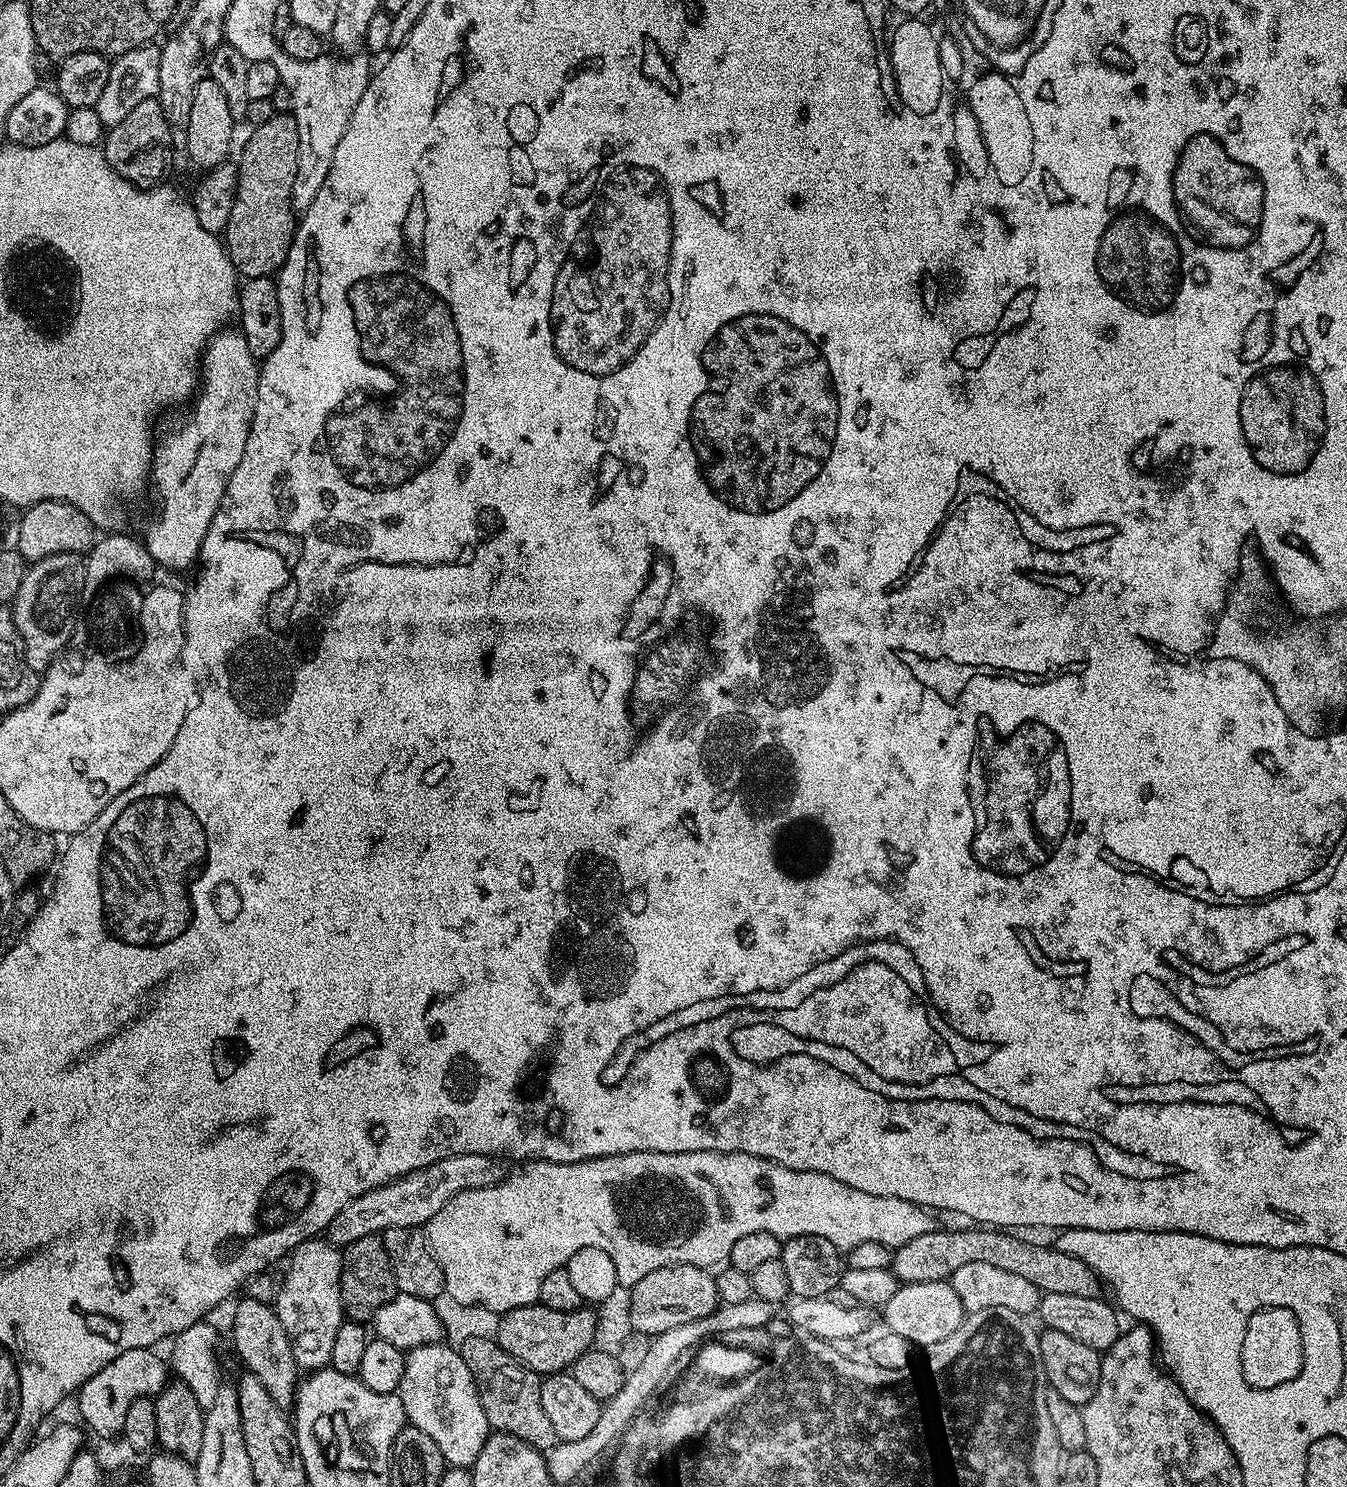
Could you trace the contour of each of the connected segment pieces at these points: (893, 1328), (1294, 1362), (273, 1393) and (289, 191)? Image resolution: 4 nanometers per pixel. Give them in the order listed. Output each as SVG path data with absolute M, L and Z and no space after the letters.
M947 1280L917 1284L901 1283L897 1287L894 1298L883 1304L883 1312L885 1324L883 1327L887 1331L901 1335L912 1346L918 1344L931 1346L942 1342L942 1338L954 1334L954 1330L958 1330L958 1326L966 1320L964 1306Z
M1266 1304L1258 1310L1248 1312L1244 1321L1236 1373L1246 1376L1246 1382L1250 1386L1260 1388L1297 1383L1306 1360L1305 1333L1299 1310L1293 1306L1270 1308L1270 1304Z
M244 1298L244 1301L237 1306L236 1313L232 1316L232 1344L236 1347L241 1362L245 1364L243 1367L252 1372L254 1378L258 1378L258 1382L262 1382L262 1386L266 1386L266 1394L270 1394L270 1398L274 1398L274 1402L278 1402L280 1408L291 1409L298 1387L298 1369L292 1353L292 1343L278 1318L275 1307L268 1302L264 1303L260 1300Z
M275 113L268 122L255 126L238 159L238 186L234 205L230 210L230 222L224 231L225 248L237 273L248 279L275 275L285 258L295 236L298 218L292 206L294 179L298 170L298 126L291 113Z

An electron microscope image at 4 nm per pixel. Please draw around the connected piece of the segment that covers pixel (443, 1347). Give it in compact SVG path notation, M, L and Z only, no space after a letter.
M448 1342L423 1344L411 1349L404 1358L404 1373L398 1395L404 1407L405 1421L434 1440L434 1446L442 1450L445 1465L471 1469L472 1463L478 1458L478 1450L482 1450L482 1446L488 1441L490 1429L486 1410L482 1410L482 1402L474 1386L474 1378L470 1370L466 1370L466 1362L462 1362L459 1351L453 1345L451 1348Z

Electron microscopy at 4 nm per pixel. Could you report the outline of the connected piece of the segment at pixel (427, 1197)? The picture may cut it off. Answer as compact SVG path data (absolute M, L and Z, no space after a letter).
M458 1154L399 1176L342 1206L342 1210L326 1230L327 1239L337 1246L347 1246L358 1242L358 1238L383 1234L386 1229L394 1226L420 1228L427 1225L428 1220L434 1218L434 1214L438 1214L438 1210L442 1210L442 1206L446 1206L446 1202L450 1202L450 1198L454 1198L459 1192L465 1192L467 1188L485 1188L499 1184L506 1175L506 1168L500 1164L503 1163L499 1159L482 1154Z

